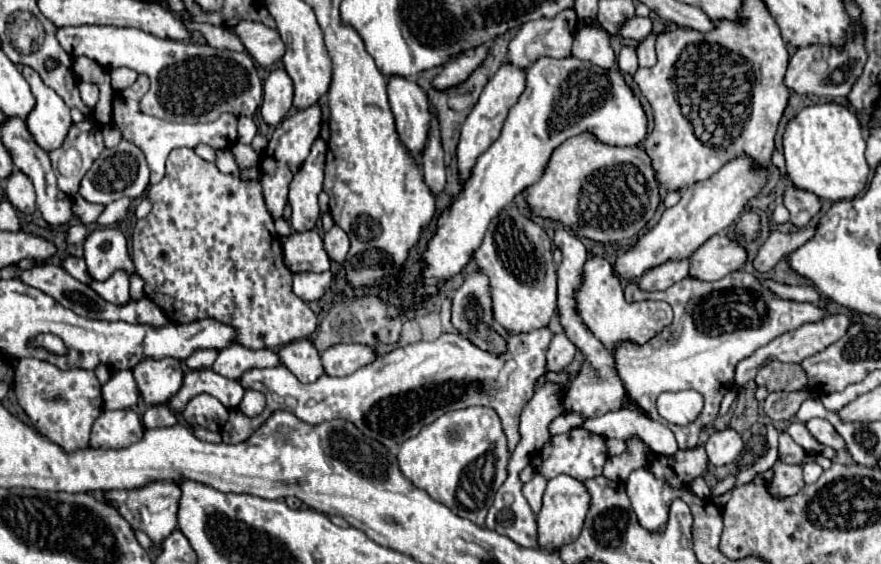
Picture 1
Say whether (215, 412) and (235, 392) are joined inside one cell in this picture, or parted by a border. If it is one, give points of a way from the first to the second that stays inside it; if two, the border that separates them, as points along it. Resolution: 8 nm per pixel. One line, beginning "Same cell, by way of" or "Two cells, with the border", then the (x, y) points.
Two cells, with the border (182, 413), (186, 409), (188, 402), (194, 396), (198, 396), (198, 394), (210, 394), (210, 396), (217, 398), (230, 410)

